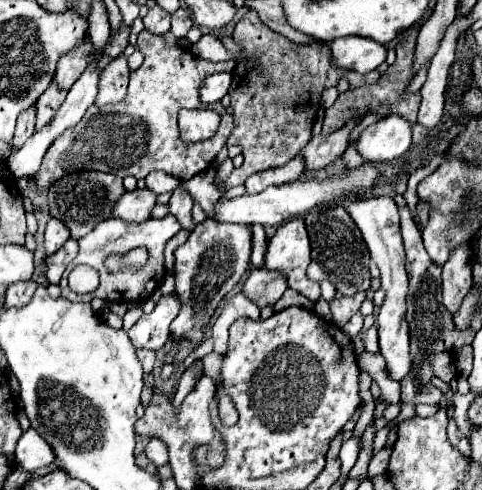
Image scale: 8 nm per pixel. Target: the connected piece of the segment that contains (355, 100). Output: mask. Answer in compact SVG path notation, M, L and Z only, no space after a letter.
M412 29L396 47L396 63L392 67L388 67L386 73L380 75L380 79L372 85L366 85L366 87L358 87L358 89L348 89L344 93L338 95L336 103L326 109L326 117L324 117L324 125L322 125L322 133L332 133L334 129L342 127L344 121L352 119L354 115L358 113L378 113L382 117L386 115L402 115L406 117L410 123L416 123L416 113L418 113L418 105L420 105L420 93L414 93L414 95L406 95L406 87L412 79L412 71L410 71L410 65L412 65L412 53L414 53L414 45L416 45L416 35L418 35L418 29Z

